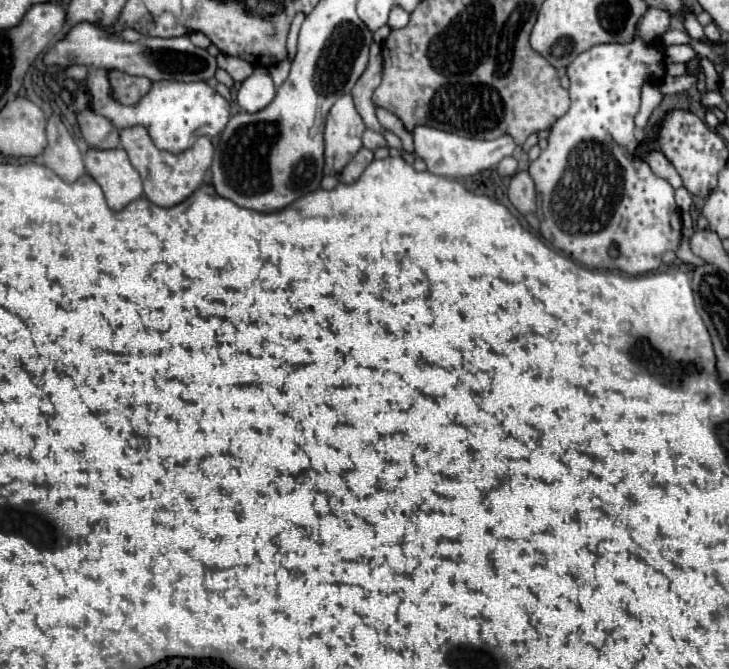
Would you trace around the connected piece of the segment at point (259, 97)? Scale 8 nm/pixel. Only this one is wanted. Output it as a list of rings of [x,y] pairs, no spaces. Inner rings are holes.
[[[254,68],[252,76],[242,82],[236,102],[246,112],[258,112],[270,104],[274,94],[276,88],[270,78],[270,72],[266,68]]]

